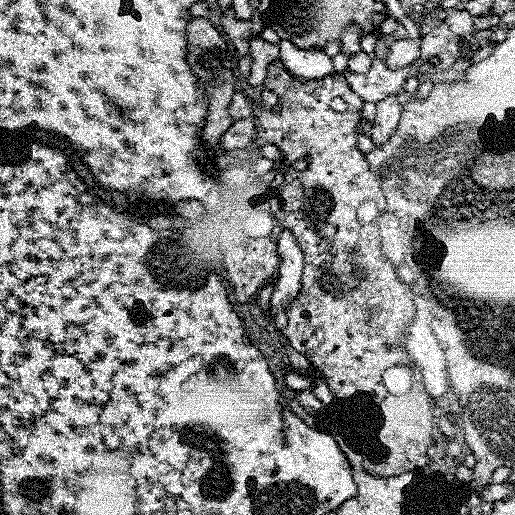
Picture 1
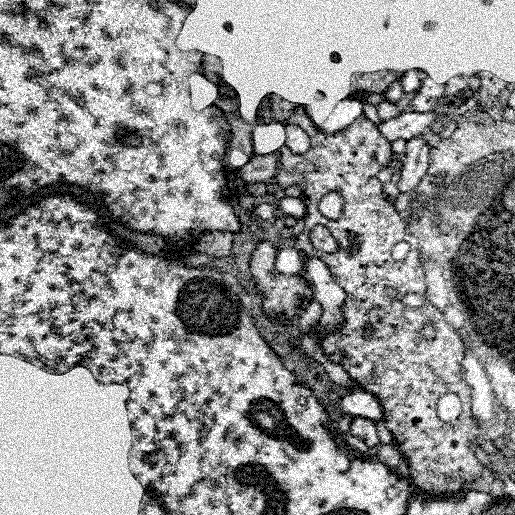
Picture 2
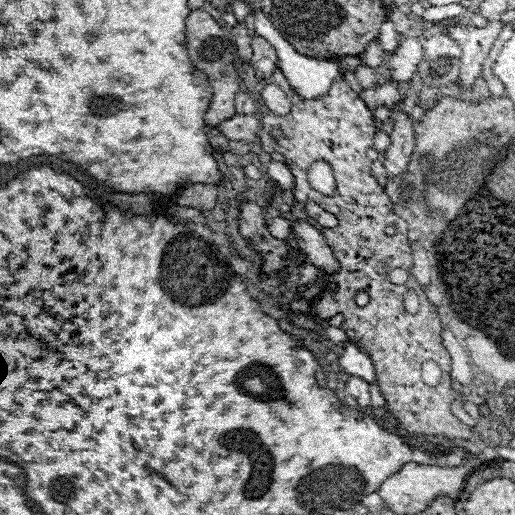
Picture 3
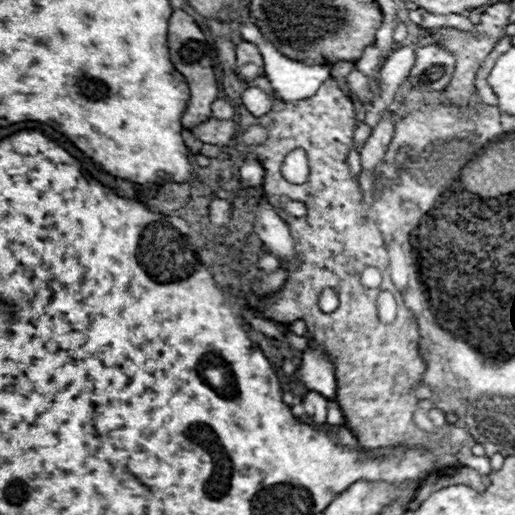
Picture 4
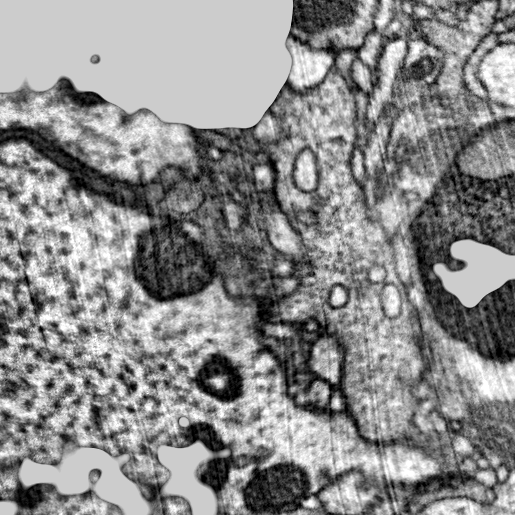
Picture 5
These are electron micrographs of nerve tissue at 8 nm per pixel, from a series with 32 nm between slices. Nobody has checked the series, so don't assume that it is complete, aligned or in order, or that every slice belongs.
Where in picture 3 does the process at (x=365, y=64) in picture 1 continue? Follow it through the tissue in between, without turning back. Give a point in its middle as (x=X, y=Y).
(x=365, y=77)

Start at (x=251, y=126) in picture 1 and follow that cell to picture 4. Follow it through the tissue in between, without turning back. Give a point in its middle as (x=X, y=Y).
(x=214, y=132)

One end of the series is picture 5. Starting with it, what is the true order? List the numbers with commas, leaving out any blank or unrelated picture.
5, 4, 3, 2, 1

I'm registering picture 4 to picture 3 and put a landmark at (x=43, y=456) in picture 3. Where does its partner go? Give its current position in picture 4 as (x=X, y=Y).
(x=0, y=456)

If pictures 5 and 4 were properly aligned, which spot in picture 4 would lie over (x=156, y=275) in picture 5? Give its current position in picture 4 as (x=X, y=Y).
(x=154, y=260)

